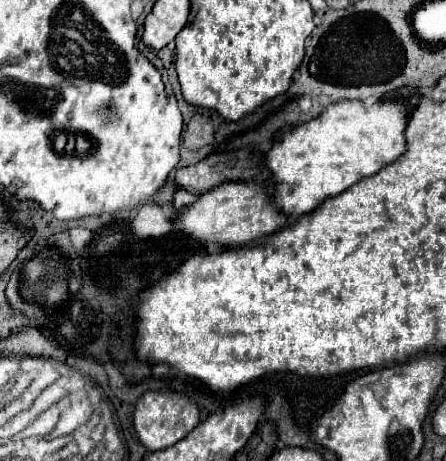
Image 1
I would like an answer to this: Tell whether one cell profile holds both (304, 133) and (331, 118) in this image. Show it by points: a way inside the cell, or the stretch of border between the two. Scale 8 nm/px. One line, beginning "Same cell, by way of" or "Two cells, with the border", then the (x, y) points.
Same cell, by way of (312, 135)

